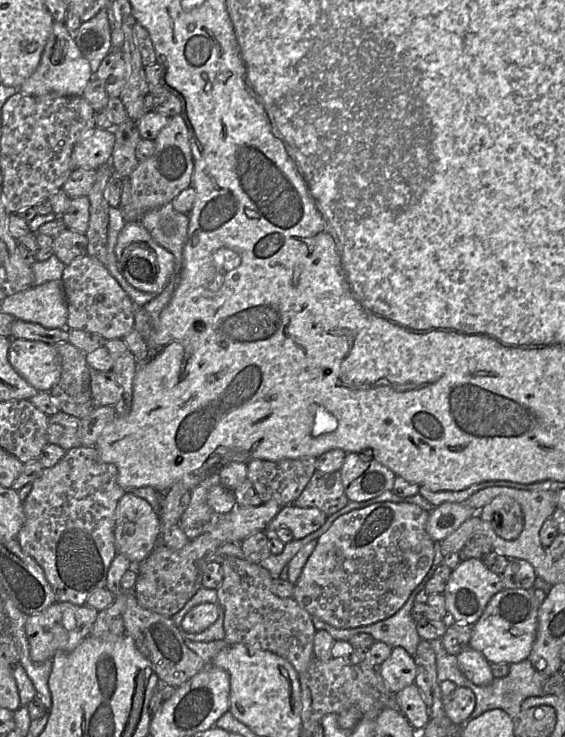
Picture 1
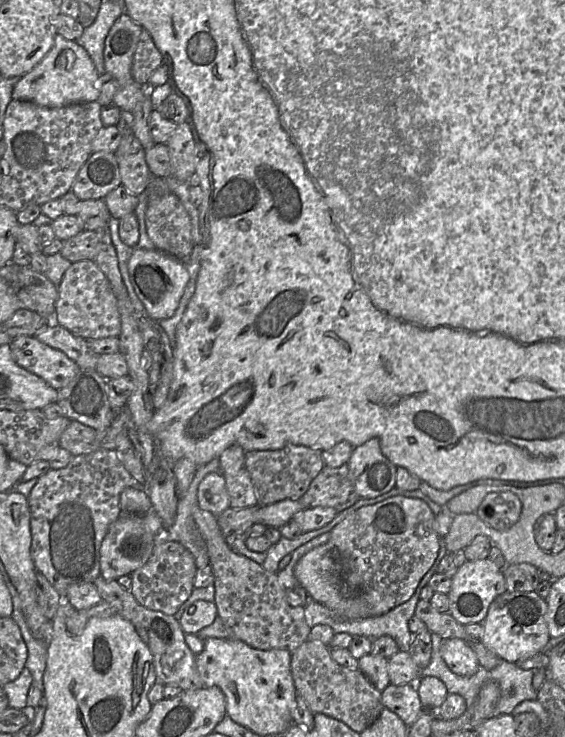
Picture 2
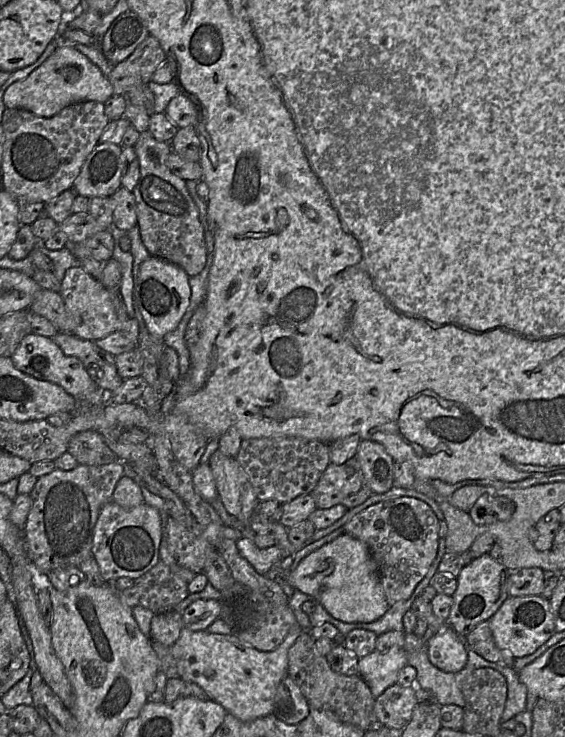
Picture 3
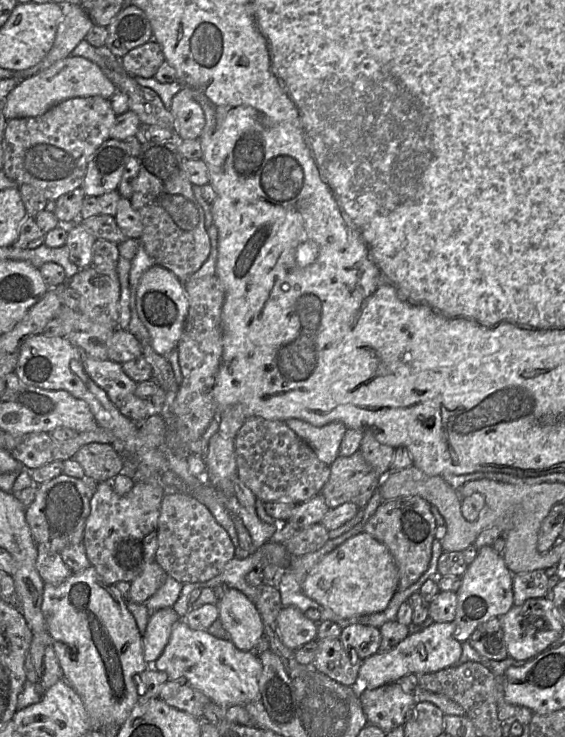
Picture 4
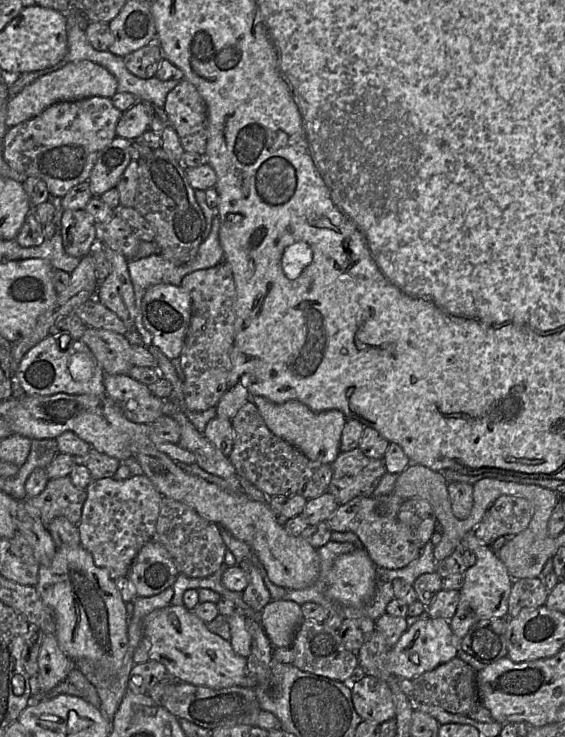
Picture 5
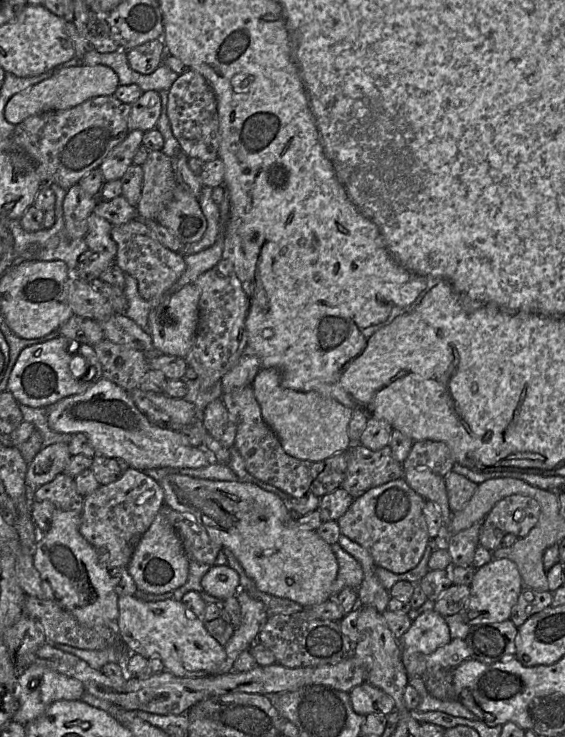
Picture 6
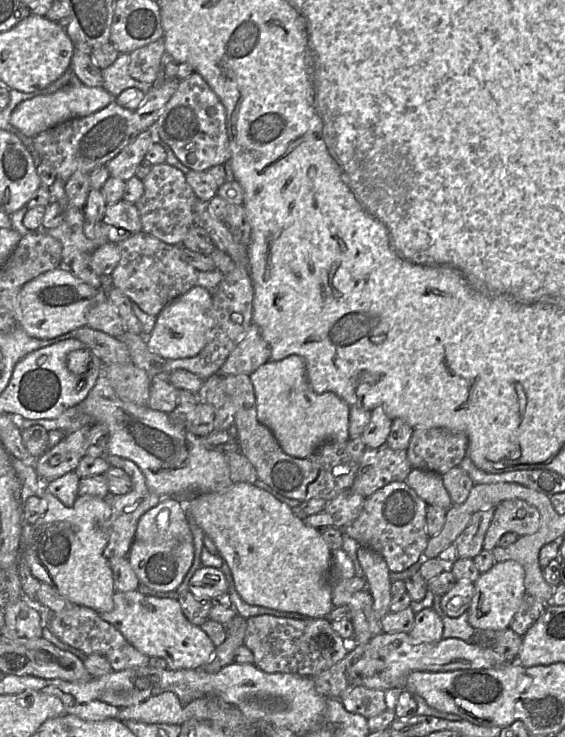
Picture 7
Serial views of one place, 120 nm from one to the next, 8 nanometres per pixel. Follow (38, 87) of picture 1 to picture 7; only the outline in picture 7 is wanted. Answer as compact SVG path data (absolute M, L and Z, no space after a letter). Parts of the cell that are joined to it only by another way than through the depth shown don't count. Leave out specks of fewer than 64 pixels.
M73 82L48 95L38 95L18 104L10 116L12 126L29 137L35 137L60 123L89 116L109 105L115 97L104 87L89 87Z

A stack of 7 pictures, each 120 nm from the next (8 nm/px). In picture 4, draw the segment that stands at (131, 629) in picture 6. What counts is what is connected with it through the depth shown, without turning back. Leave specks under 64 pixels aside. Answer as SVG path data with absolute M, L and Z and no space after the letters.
M184 619L172 627L168 644L153 667L168 674L168 680L185 682L203 692L218 705L245 705L261 700L259 678L262 665L254 651L239 650L231 640L211 635L207 630L190 628Z

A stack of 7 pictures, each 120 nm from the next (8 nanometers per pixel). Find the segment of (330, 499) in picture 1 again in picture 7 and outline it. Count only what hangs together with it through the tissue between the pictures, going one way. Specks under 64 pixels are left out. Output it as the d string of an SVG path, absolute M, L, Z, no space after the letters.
M384 443L377 448L366 448L360 460L353 485L350 489L367 498L392 482L404 482L412 470L406 450L394 450Z

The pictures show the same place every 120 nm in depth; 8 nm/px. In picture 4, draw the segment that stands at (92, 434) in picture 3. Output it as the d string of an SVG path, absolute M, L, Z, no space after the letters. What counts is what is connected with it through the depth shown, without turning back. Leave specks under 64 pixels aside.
M90 442L83 445L74 459L83 467L85 475L96 482L111 481L123 467L123 457L112 444Z

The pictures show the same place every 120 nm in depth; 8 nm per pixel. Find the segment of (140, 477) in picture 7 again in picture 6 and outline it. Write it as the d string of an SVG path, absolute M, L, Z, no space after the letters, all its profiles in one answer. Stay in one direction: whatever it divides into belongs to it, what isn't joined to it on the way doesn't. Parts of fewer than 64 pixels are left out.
M130 467L117 481L100 485L84 497L79 531L97 552L100 563L109 571L127 567L140 539L163 505L164 491L159 483L144 472Z

